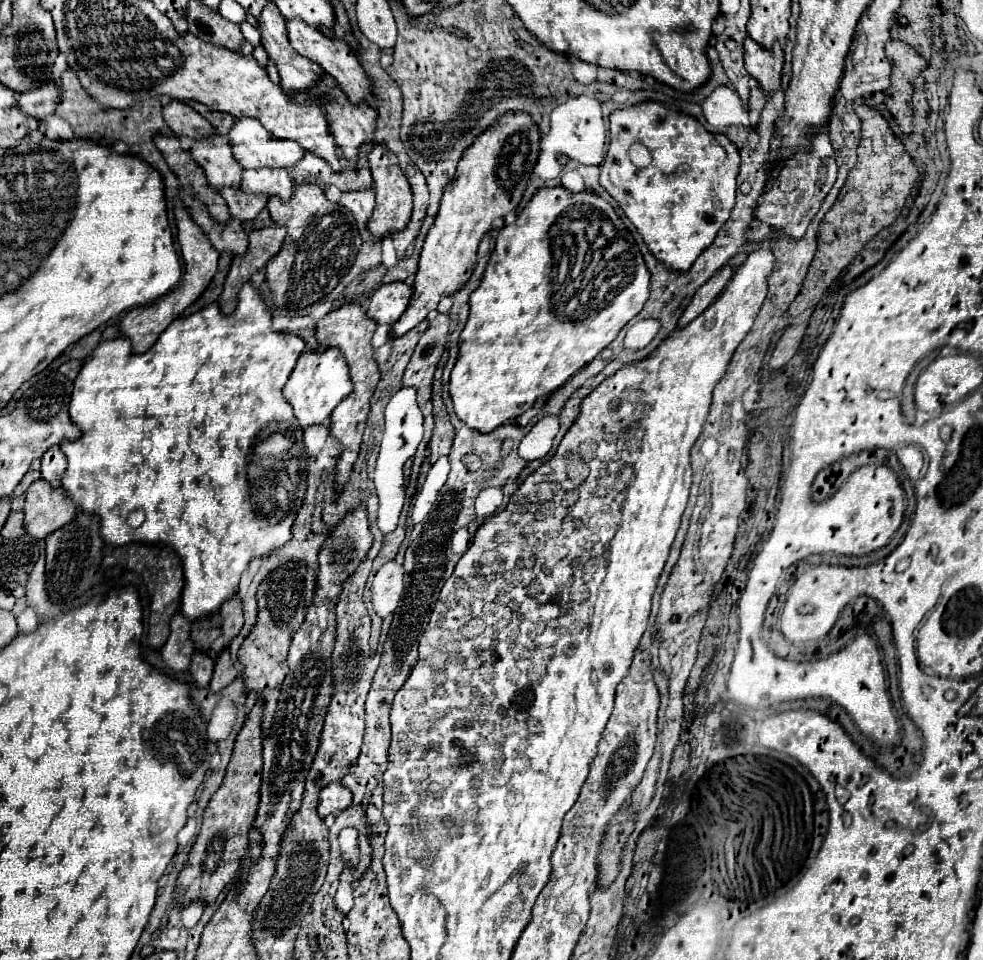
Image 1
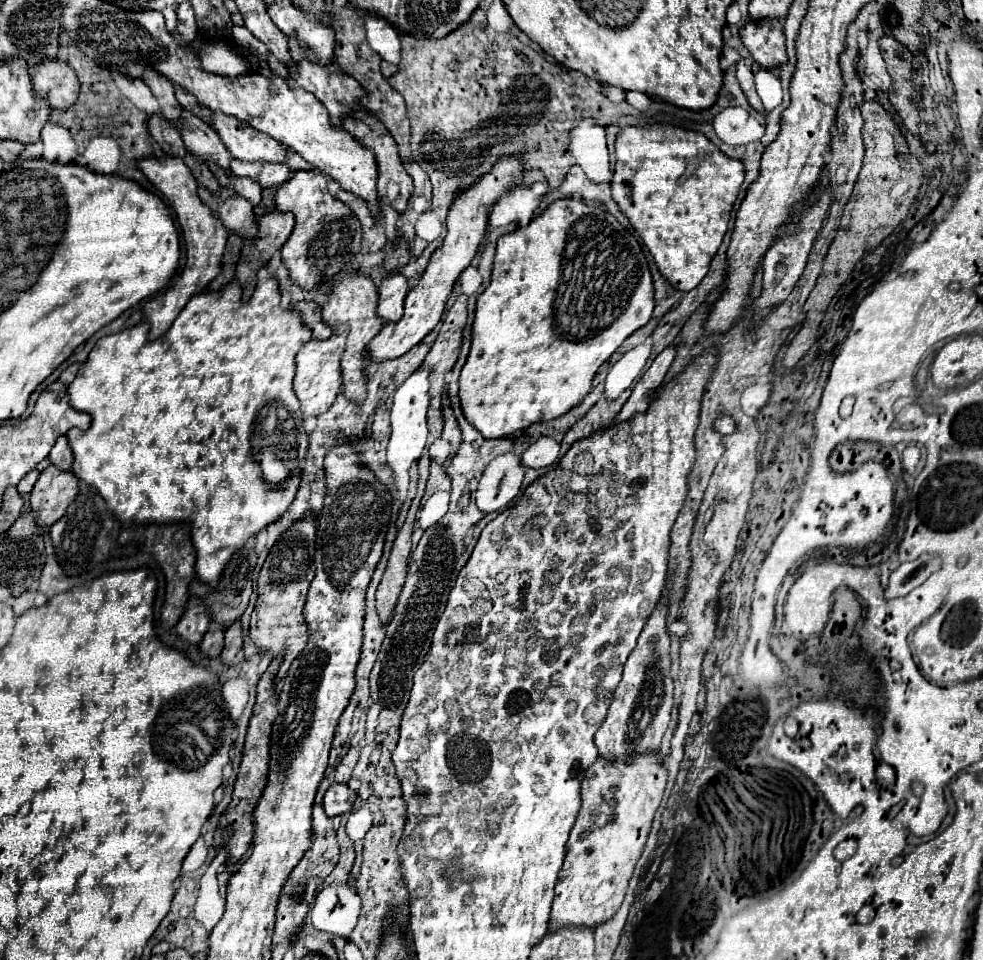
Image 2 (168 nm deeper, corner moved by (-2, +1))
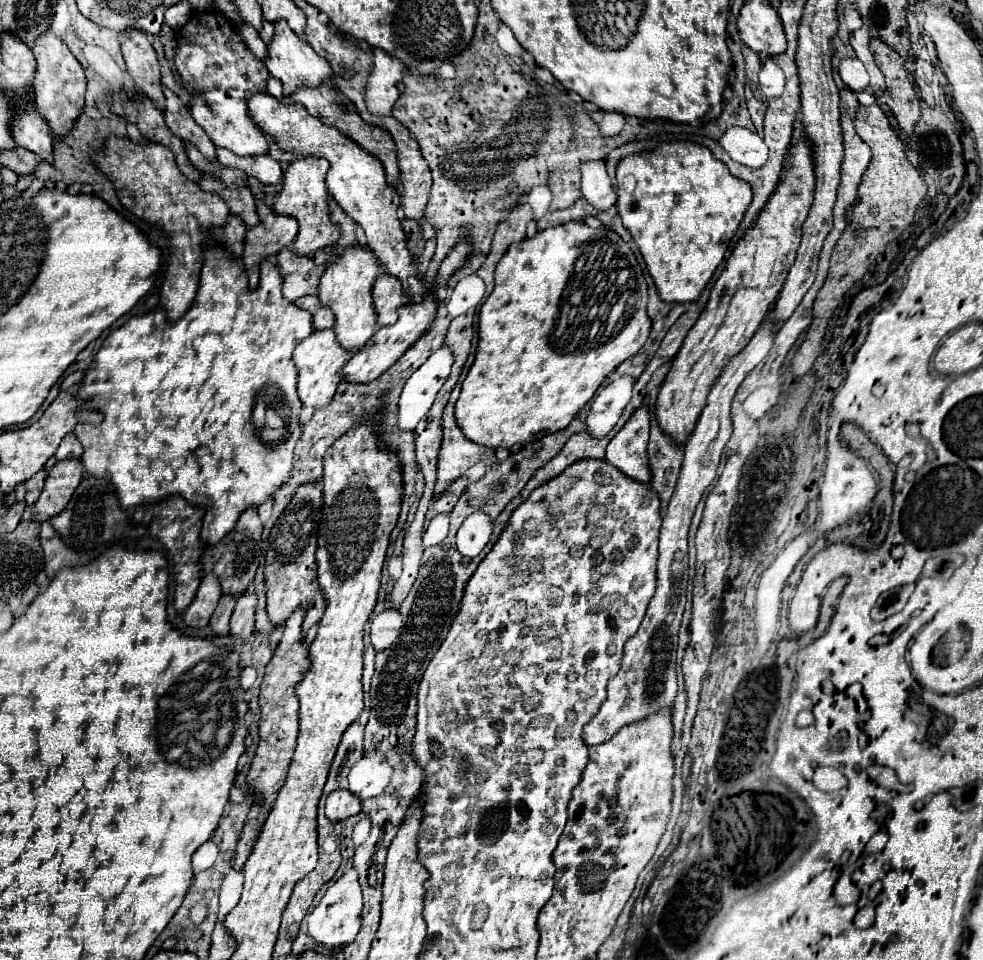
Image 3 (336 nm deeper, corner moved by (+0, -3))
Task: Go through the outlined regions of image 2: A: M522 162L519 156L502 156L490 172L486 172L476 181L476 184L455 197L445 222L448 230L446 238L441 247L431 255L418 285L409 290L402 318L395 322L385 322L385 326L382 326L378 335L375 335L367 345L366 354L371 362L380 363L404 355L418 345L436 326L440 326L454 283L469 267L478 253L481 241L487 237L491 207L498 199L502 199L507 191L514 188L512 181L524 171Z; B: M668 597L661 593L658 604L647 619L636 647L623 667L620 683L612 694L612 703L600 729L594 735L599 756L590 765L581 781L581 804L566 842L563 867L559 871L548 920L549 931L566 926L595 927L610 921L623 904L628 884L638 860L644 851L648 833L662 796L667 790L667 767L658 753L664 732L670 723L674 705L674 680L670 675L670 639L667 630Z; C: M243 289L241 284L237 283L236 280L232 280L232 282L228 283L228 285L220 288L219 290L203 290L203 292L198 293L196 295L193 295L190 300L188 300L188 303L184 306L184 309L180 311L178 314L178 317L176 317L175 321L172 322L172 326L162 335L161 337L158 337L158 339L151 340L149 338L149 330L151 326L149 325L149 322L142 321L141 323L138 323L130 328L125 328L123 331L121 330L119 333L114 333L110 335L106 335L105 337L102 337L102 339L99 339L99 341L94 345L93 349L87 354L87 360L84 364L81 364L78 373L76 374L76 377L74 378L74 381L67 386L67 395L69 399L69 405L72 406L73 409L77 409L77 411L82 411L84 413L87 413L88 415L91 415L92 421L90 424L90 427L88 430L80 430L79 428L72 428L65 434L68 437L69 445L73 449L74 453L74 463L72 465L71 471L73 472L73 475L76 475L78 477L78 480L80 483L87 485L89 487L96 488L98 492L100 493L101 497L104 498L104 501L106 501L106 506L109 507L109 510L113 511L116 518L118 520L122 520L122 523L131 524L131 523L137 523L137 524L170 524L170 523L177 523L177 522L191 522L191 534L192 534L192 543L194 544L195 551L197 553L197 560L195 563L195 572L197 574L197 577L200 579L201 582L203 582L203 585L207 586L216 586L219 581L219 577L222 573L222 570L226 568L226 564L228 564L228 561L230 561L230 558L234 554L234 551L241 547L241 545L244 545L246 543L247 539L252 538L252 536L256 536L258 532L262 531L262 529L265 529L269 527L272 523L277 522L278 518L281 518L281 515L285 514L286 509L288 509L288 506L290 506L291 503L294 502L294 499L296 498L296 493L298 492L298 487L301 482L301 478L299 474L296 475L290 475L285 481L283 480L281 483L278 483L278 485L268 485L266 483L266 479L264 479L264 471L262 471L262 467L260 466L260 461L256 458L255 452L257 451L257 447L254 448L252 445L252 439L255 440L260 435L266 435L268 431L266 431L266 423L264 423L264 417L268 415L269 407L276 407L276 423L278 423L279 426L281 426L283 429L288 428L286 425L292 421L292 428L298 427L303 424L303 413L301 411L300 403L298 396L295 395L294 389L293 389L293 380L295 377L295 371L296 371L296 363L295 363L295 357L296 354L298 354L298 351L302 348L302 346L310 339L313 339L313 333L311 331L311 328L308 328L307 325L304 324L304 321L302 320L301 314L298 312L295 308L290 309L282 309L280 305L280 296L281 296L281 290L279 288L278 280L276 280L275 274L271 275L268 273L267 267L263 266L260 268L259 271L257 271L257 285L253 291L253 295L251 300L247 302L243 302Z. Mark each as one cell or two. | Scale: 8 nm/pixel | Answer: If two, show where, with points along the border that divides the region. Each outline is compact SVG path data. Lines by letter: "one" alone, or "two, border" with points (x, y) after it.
A: one
B: two, border (657, 751), (625, 755), (616, 759), (606, 759), (599, 756)
C: one

